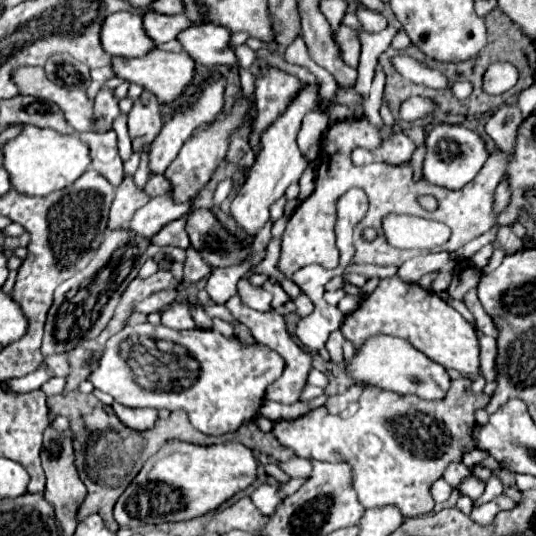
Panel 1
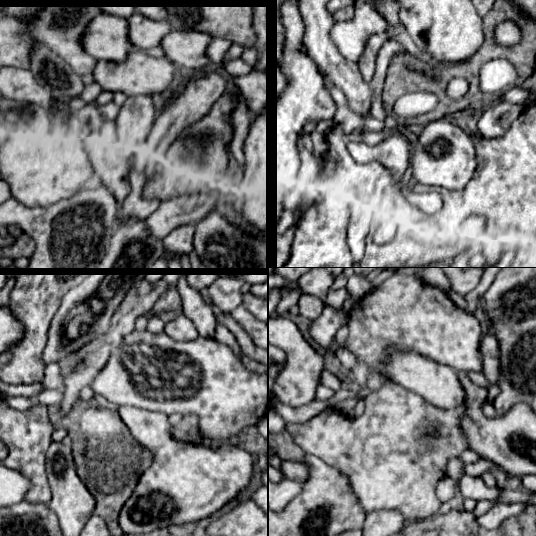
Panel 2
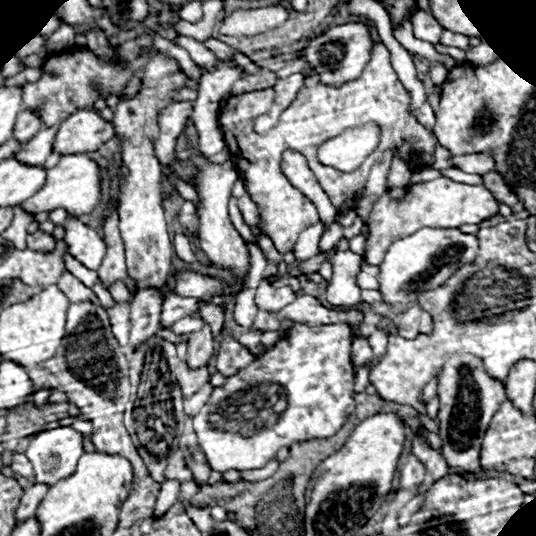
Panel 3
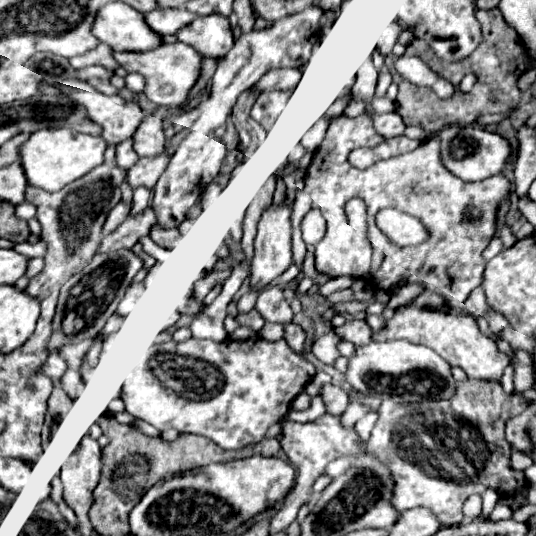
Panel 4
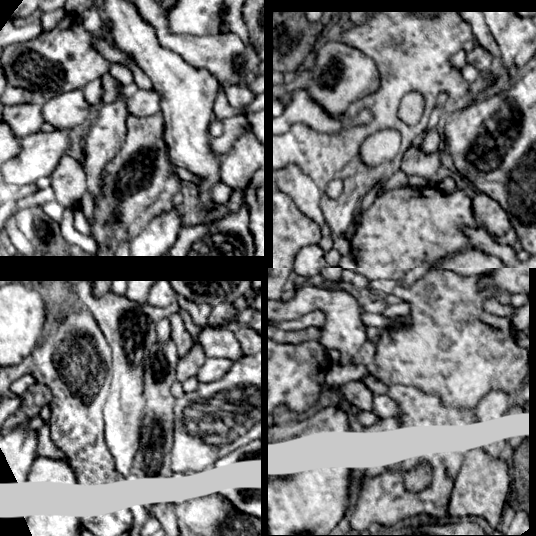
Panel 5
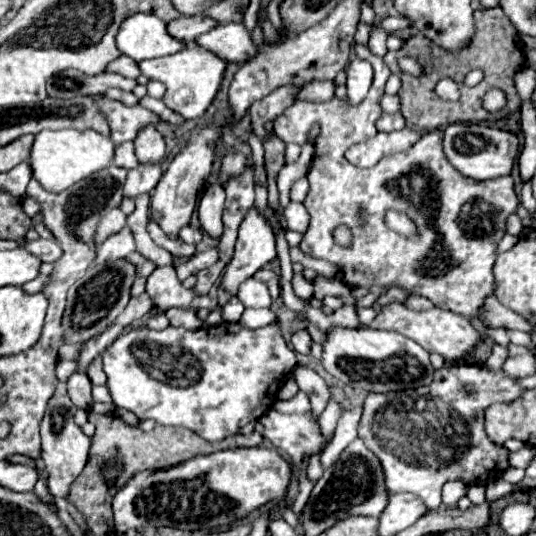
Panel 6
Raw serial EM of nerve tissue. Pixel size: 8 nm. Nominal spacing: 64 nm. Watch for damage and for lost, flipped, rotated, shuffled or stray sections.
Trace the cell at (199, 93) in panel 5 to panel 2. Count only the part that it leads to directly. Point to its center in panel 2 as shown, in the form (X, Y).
(306, 99)

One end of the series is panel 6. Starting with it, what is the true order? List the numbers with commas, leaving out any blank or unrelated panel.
6, 4, 3, 1, 2, 5

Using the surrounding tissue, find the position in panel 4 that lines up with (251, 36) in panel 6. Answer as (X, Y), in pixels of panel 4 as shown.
(235, 27)

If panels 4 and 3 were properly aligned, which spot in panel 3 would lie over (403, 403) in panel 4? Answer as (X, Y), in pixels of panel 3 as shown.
(439, 285)

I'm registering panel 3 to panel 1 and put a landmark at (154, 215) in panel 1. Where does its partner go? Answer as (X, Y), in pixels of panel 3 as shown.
(147, 302)

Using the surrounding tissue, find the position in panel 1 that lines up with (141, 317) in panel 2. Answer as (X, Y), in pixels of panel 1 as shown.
(135, 309)

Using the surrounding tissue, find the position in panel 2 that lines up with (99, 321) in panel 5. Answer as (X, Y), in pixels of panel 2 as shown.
(115, 221)

